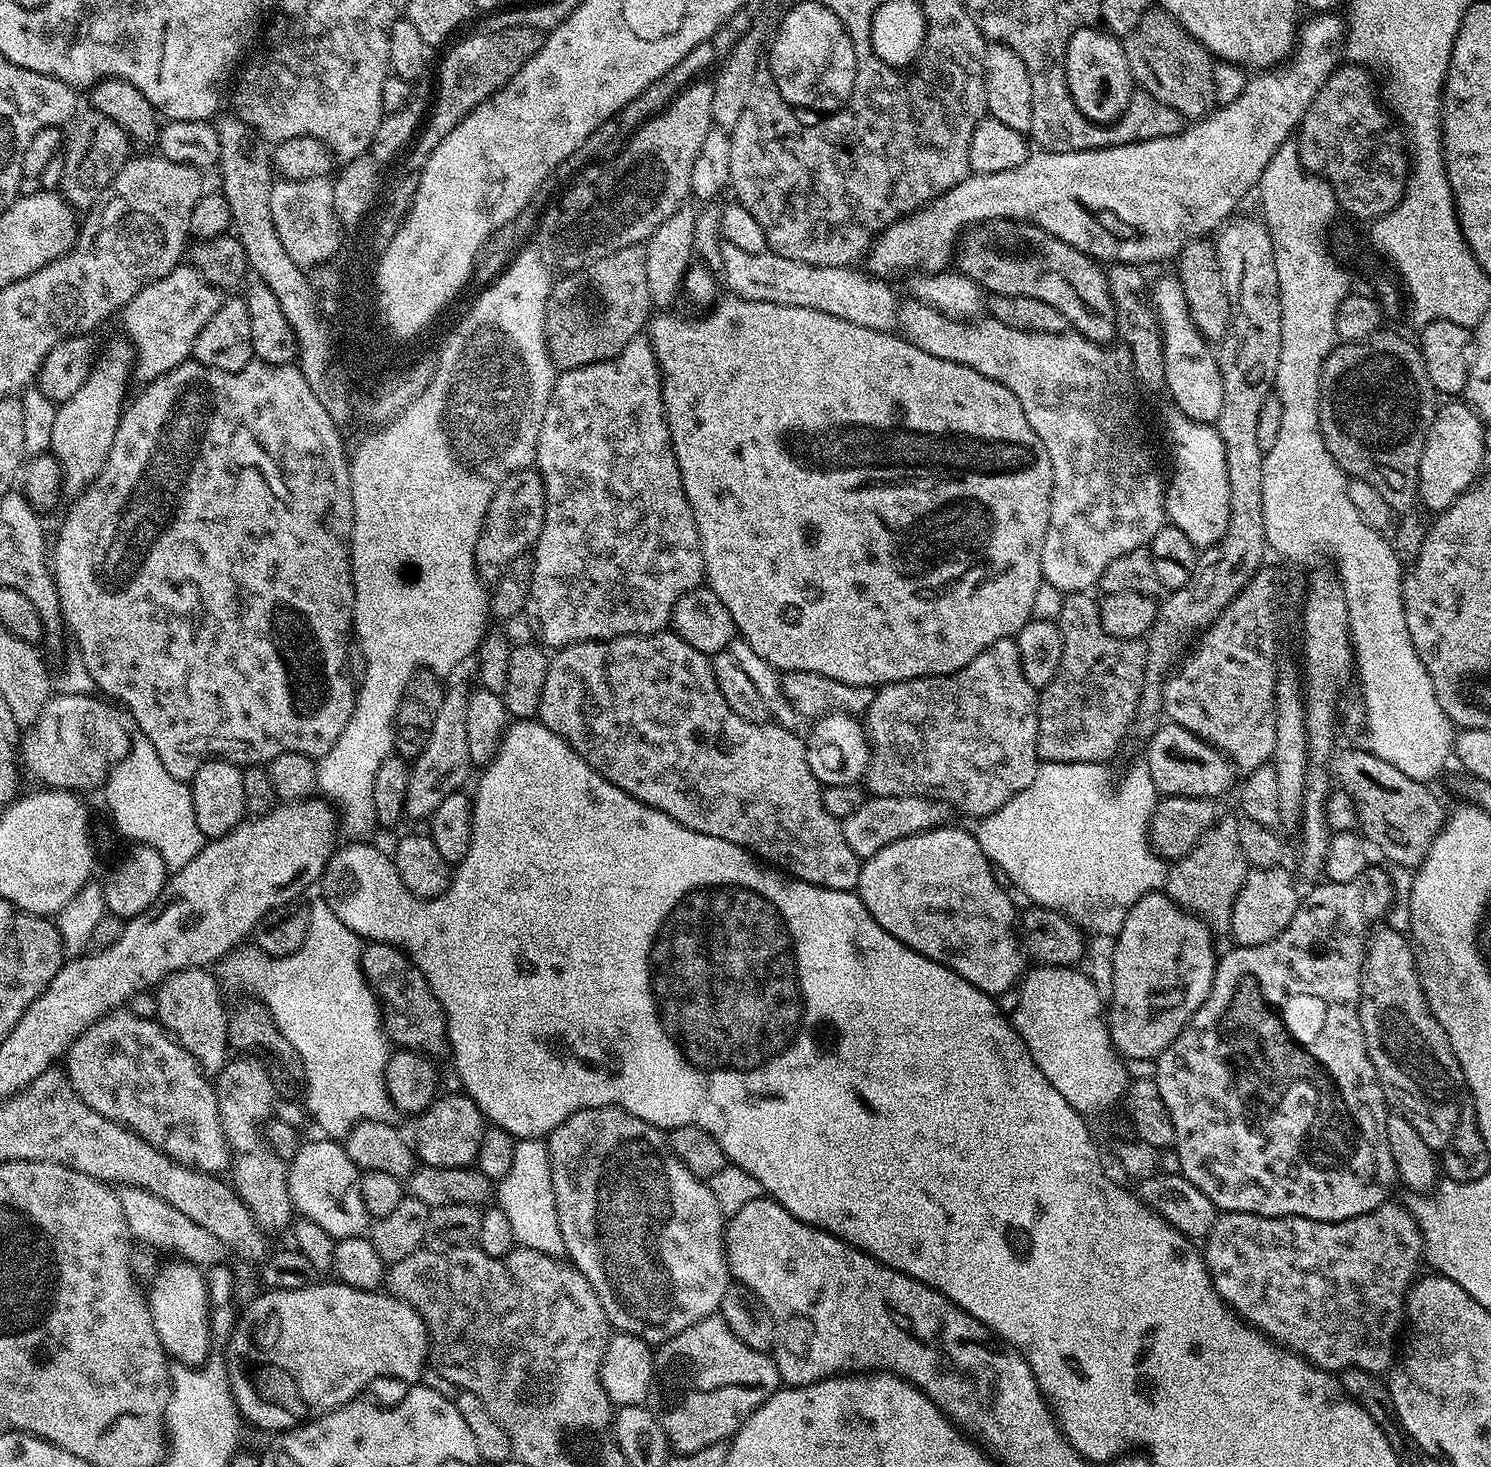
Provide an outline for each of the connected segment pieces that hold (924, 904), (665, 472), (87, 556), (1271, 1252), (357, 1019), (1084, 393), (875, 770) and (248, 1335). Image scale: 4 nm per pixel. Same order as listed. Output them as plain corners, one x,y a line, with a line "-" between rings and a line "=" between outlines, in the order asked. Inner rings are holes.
948,827
898,838
898,842
890,842
890,846
882,846
882,850
867,857
860,865
858,895
886,934
894,934
894,938
910,946
910,950
954,970
954,974
996,998
999,992
1008,992
1012,987
1013,991
1026,968
1026,956
1018,935
1018,908
1016,912
1008,897
1009,889
998,879
975,835
=
641,334
630,338
630,342
626,342
626,346
612,360
603,360
597,364
588,364
585,368
570,368
561,371
556,377
556,385
552,388
552,397
546,406
546,414
542,418
542,430
538,434
538,446
536,447
535,467
538,469
541,478
544,480
544,489
546,490
546,514
544,515
544,525
538,534
534,545
532,557
532,577
530,578
530,594
526,598
526,606
524,612
526,616
532,619
532,624
536,627
535,639
539,641
545,649
559,650
568,644
577,644
578,642
586,642
587,640
609,640
610,638
618,638
619,636
649,636
655,632
665,631
672,623
672,611
678,602
678,598
684,592
689,592
695,588
701,587
705,583
704,559
702,558
702,550
700,549
700,535
698,534
698,526
694,522
694,514
690,510
690,502
686,498
686,490
682,486
682,474
678,470
678,458
674,458
674,446
670,438
670,430
666,422
666,414
664,413
664,403
662,402
662,382
660,381
660,367
656,361
656,355
652,349
652,342
647,335
=
189,358
189,359
187,359
187,360
185,360
185,361
184,361
184,363
182,363
182,364
179,364
179,365
178,365
178,366
174,366
174,370
170,370
170,371
169,371
169,372
167,372
167,373
166,373
166,374
162,374
162,375
161,375
161,376
160,376
160,377
158,377
158,378
157,378
157,380
154,380
154,381
152,381
152,383
151,383
151,384
146,384
146,385
143,385
143,387
141,387
141,388
140,388
140,389
139,389
139,390
140,390
140,391
141,391
141,392
140,392
140,397
138,397
138,398
137,398
137,400
136,400
136,401
134,401
134,402
133,402
133,404
132,404
132,401
131,401
131,403
129,403
129,404
128,404
128,405
127,405
127,407
125,407
125,409
124,409
124,414
123,414
123,416
121,416
121,417
120,417
120,425
119,425
119,426
118,426
118,430
117,430
117,431
116,431
116,433
115,433
115,434
114,434
114,446
110,446
110,454
109,454
109,455
108,455
108,461
107,461
107,462
106,462
106,466
102,466
102,470
101,470
101,471
100,471
100,473
99,473
99,474
98,474
98,478
97,478
97,479
96,479
96,481
94,481
94,482
93,482
93,484
92,484
92,485
90,485
90,486
89,486
89,487
88,487
88,489
87,489
87,490
85,490
85,492
81,492
81,493
80,493
80,495
79,495
79,496
77,496
77,497
75,497
75,499
73,499
73,500
72,500
72,501
71,501
71,504
72,504
72,509
70,509
70,510
69,510
69,512
68,512
68,517
66,517
66,518
65,518
65,520
64,520
64,525
62,525
62,526
61,526
61,528
60,528
60,533
58,533
58,534
57,534
57,536
56,536
56,544
55,544
55,540
54,540
54,547
53,547
53,548
52,548
52,549
51,549
51,552
50,552
50,567
51,567
51,569
52,569
52,576
53,576
53,578
55,578
55,579
56,579
56,589
57,589
57,590
58,590
58,594
59,594
59,595
60,595
60,605
61,605
61,606
62,606
62,614
63,614
63,615
64,615
64,622
65,622
65,625
66,625
66,628
67,628
67,631
68,631
68,632
69,632
69,633
70,633
70,636
73,636
73,638
74,638
74,639
76,639
76,640
73,640
73,641
74,641
74,644
75,644
75,647
77,647
77,648
79,648
79,650
80,650
80,653
81,653
81,654
82,654
82,662
86,662
86,670
87,670
87,671
88,671
88,673
89,673
89,674
90,674
90,678
94,678
94,682
95,682
95,683
96,683
96,687
97,687
97,689
99,689
99,691
100,691
100,692
101,692
101,693
103,693
103,695
104,695
104,696
105,696
105,697
108,697
108,698
111,698
111,699
112,699
112,700
113,700
113,701
116,701
116,702
119,702
119,703
120,703
120,704
121,704
121,705
123,705
123,707
124,707
124,708
125,708
125,709
126,709
126,712
127,712
127,715
128,715
128,716
129,716
129,717
130,717
130,720
131,720
131,723
132,723
132,724
133,724
133,725
135,725
135,727
136,727
136,724
137,724
137,726
138,726
138,727
140,727
140,728
137,728
137,729
138,729
138,732
139,732
139,735
142,735
142,736
145,736
145,737
146,737
146,738
150,738
150,743
152,743
152,745
153,745
153,746
154,746
154,750
158,750
158,758
162,758
162,766
166,766
166,771
167,771
167,772
169,772
169,774
174,774
174,778
178,778
178,779
179,779
179,780
183,780
183,781
185,781
185,782
191,782
191,781
192,781
192,779
193,779
193,778
194,778
194,774
195,774
195,773
196,773
196,771
197,771
197,770
198,770
198,766
202,766
202,765
203,765
203,764
204,764
204,763
206,763
206,762
207,762
207,760
230,760
230,761
232,761
232,763
234,763
234,764
239,764
239,765
241,765
241,766
264,766
264,765
267,765
267,763
268,763
268,761
270,761
270,760
273,760
273,759
274,759
274,758
278,758
278,754
286,754
286,753
287,753
287,752
297,752
297,753
298,753
298,754
306,754
306,755
307,755
307,756
311,756
311,757
313,757
313,758
319,758
319,757
322,757
322,756
325,756
325,755
326,755
326,754
327,754
327,753
328,753
328,751
329,751
329,750
331,750
331,749
332,749
332,747
333,747
333,746
334,746
334,742
338,742
338,738
339,738
339,737
340,737
340,735
341,735
341,734
342,734
342,730
343,730
343,729
344,729
344,728
345,728
345,727
346,727
346,722
350,722
350,714
351,714
351,713
352,713
352,711
353,711
353,710
354,710
354,706
355,706
355,705
356,705
356,693
357,693
357,689
356,689
356,688
355,688
355,687
354,687
354,681
353,681
353,678
351,678
351,676
349,676
349,671
348,671
348,645
349,645
349,643
350,643
350,637
351,637
351,636
352,636
352,635
353,635
353,632
354,632
354,629
353,629
353,626
352,626
352,611
353,611
353,610
354,610
354,594
355,594
355,593
356,593
356,591
355,591
355,590
354,590
354,578
353,578
353,577
352,577
352,519
353,519
353,518
354,518
354,502
353,502
353,501
352,501
352,487
351,487
351,486
350,486
350,470
349,470
349,469
348,469
348,465
349,465
349,463
350,463
350,456
349,456
349,453
348,453
348,452
347,452
347,451
346,451
346,452
345,452
345,453
344,453
344,440
343,440
343,438
342,438
342,437
340,437
340,432
342,432
342,428
341,428
341,425
339,425
339,424
337,424
337,423
336,423
336,420
335,420
335,419
334,419
334,418
330,418
330,414
329,414
329,413
328,413
328,411
327,411
327,410
326,410
326,406
322,406
322,402
318,402
318,394
314,394
314,390
310,390
310,382
306,382
306,378
305,378
305,377
304,377
304,375
303,375
303,374
301,374
301,373
300,373
300,370
299,370
299,367
297,367
297,365
296,365
296,364
295,364
295,363
290,363
290,364
277,364
277,365
275,365
275,364
263,364
263,363
262,363
262,362
261,362
261,360
258,360
258,359
253,359
253,361
252,361
252,363
251,363
251,364
247,364
247,366
245,366
245,368
243,368
243,369
242,369
242,370
238,370
238,371
237,371
237,372
227,372
227,371
226,371
226,370
214,370
214,369
213,369
213,368
211,368
211,367
210,367
210,366
202,366
202,365
201,365
201,364
199,364
199,362
198,362
198,361
197,361
197,360
193,360
193,359
191,359
191,358
=
1389,1202
1378,1206
1373,1212
1362,1214
1358,1218
1338,1222
1322,1222
1301,1216
1259,1216
1245,1212
1226,1212
1217,1215
1210,1234
1203,1241
1202,1255
1208,1263
1208,1273
1212,1275
1212,1284
1216,1288
1216,1293
1224,1299
1224,1303
1241,1320
1247,1322
1253,1329
1263,1332
1268,1339
1284,1345
1289,1352
1303,1356
1305,1360
1311,1360
1317,1368
1323,1368
1325,1372
1339,1374
1345,1368
1358,1367
1367,1372
1384,1374
1393,1367
1392,1347
1396,1344
1396,1335
1399,1332
1401,1335
1402,1325
1406,1320
1408,1289
1412,1287
1421,1271
1421,1269
1419,1270
1420,1260
1422,1264
1426,1256
1426,1249
1424,1235
1420,1233
1420,1228
1416,1225
1411,1211
1405,1205
1403,1208
1400,1204
=
316,898
313,904
308,908
309,928
305,936
305,940
301,944
301,948
289,956
275,958
268,956
260,947
241,946
228,953
219,965
220,972
218,976
225,984
230,987
237,988
238,991
244,992
249,997
261,1000
268,1007
268,1010
274,1022
278,1026
278,1030
282,1030
282,1034
286,1038
286,1042
290,1042
290,1046
294,1046
294,1050
298,1050
298,1058
302,1058
302,1066
304,1067
304,1075
302,1083
304,1083
304,1104
308,1107
310,1115
316,1119
316,1124
321,1128
323,1135
328,1138
344,1138
356,1124
363,1120
380,1120
391,1121
394,1116
392,1100
388,1097
388,1089
385,1087
384,1070
388,1065
390,1049
388,1049
388,1038
384,1034
384,1028
380,1025
380,1016
382,1017
382,1009
377,1001
375,992
372,991
372,985
364,978
364,969
360,966
360,954
362,951
362,941
346,926
342,926
342,922
338,919
338,914
334,914
334,910
330,910
330,906
323,898
=
908,298
908,301
903,301
900,304
898,324
901,329
904,327
902,329
903,335
911,340
914,346
926,350
926,354
934,354
934,358
946,358
946,362
958,362
962,366
970,366
974,370
978,370
978,374
986,374
986,378
994,378
994,382
1006,386
1006,390
1010,390
1010,394
1014,394
1014,398
1018,398
1018,402
1022,402
1026,422
1030,422
1030,430
1034,430
1034,434
1038,434
1038,438
1042,438
1042,446
1046,446
1046,454
1050,454
1050,466
1052,467
1050,526
1046,530
1046,542
1042,542
1044,582
1056,587
1063,594
1088,592
1099,585
1102,570
1106,570
1106,566
1110,566
1110,562
1114,562
1114,558
1119,558
1122,554
1130,554
1130,550
1138,550
1151,545
1154,534
1158,534
1158,530
1162,530
1162,526
1166,523
1164,511
1166,480
1163,475
1160,477
1160,472
1156,469
1156,460
1152,457
1147,442
1144,441
1144,428
1140,425
1140,408
1136,405
1137,385
1134,383
1134,376
1129,365
1123,359
1120,361
1114,353
1108,352
1112,350
1095,344
1092,340
1087,340
1085,336
1081,336
1075,330
1069,330
1062,334
1034,334
1026,330
1014,330
1014,326
1006,326
991,318
980,318
975,322
955,320
942,314
934,306
924,304
915,298
=
1012,638
994,642
962,670
948,676
919,676
883,685
866,713
870,745
867,791
872,796
927,796
968,816
988,816
1026,790
1040,769
1042,761
1036,754
1039,701
1038,689
1022,674
1018,646
=
317,1282
298,1290
261,1291
261,1296
254,1297
245,1310
243,1308
237,1315
236,1324
231,1328
226,1341
226,1347
228,1347
228,1352
226,1351
228,1388
232,1391
232,1398
241,1417
247,1423
249,1420
254,1427
265,1428
266,1431
272,1432
271,1434
287,1432
289,1428
294,1428
297,1424
306,1424
309,1420
316,1420
319,1416
325,1416
328,1412
333,1412
335,1408
340,1408
351,1400
357,1399
363,1393
360,1391
367,1384
374,1383
379,1376
389,1376
392,1380
405,1380
405,1385
408,1386
415,1385
423,1377
426,1365
430,1360
428,1328
425,1327
423,1318
409,1304
385,1294
383,1291
367,1292
339,1282
331,1283

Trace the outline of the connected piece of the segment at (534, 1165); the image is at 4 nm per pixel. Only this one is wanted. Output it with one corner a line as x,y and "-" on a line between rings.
547,1139
516,1140
510,1174
498,1181
498,1206
504,1211
506,1218
510,1218
510,1226
519,1247
538,1250
557,1258
565,1255
562,1230
558,1230
558,1210
554,1202
552,1163

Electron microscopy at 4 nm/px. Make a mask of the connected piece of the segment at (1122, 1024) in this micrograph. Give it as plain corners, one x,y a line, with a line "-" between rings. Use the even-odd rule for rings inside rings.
1163,891
1146,894
1126,914
1122,930
1116,933
1112,948
1112,1004
1107,1005
1109,1038
1125,1061
1155,1061
1178,1038
1188,1019
1206,1002
1212,989
1218,963
1218,951
1212,945
1214,933
1207,922
1193,912
1179,908

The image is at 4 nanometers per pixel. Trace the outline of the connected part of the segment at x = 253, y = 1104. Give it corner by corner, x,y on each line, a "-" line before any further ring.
256,1054
233,1055
224,1069
215,1073
214,1087
218,1114
230,1153
230,1183
258,1226
269,1234
275,1234
284,1227
285,1231
293,1223
294,1209
288,1189
288,1164
274,1154
262,1131
273,1115
272,1103
276,1100
276,1088
272,1085
267,1066

